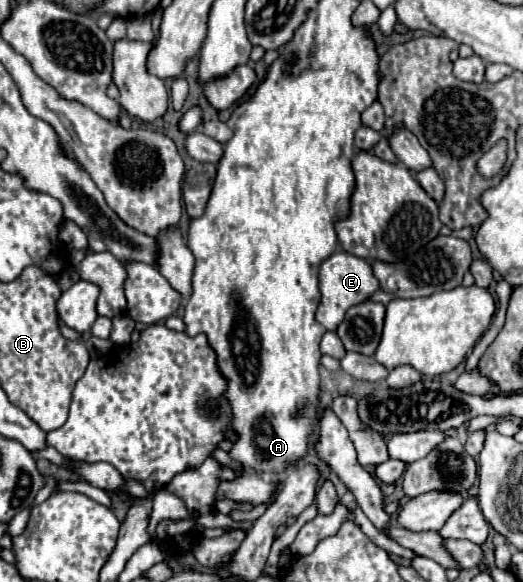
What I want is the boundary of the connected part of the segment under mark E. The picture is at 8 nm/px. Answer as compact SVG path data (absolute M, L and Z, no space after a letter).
M337 251L323 261L321 271L319 271L319 283L321 283L323 299L321 299L321 305L317 309L317 321L327 331L335 331L339 327L339 323L343 321L345 311L349 307L367 301L369 295L379 289L379 283L375 283L375 275L371 271L371 263L367 259L351 255L347 251Z

